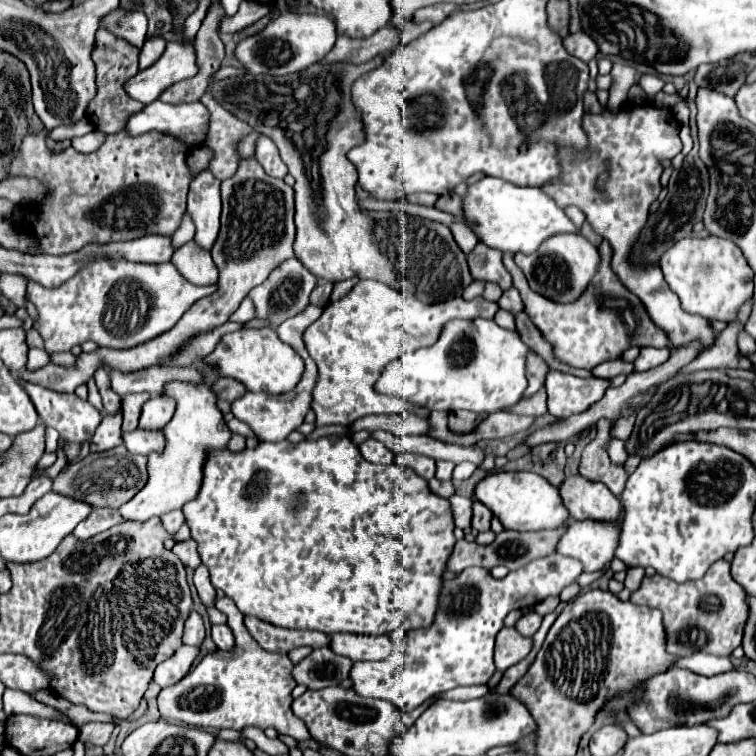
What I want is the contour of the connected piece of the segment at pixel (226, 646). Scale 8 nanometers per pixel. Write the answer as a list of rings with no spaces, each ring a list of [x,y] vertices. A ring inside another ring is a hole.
[[[212,625],[212,639],[222,651],[234,649],[234,633],[228,625]]]

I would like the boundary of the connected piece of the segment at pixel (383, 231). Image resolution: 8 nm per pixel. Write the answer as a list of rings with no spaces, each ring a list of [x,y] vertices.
[[[374,57],[366,63],[314,63],[306,71],[298,71],[294,75],[242,75],[230,77],[224,81],[214,81],[210,91],[216,101],[234,113],[238,119],[250,123],[250,127],[258,133],[270,137],[282,161],[288,167],[288,173],[296,179],[294,193],[296,193],[296,239],[294,239],[294,253],[296,259],[306,265],[318,279],[326,281],[344,281],[350,277],[358,279],[374,279],[388,283],[398,291],[408,291],[418,297],[422,303],[438,303],[452,297],[460,297],[462,289],[468,285],[464,281],[468,271],[466,255],[456,245],[452,231],[436,221],[410,217],[402,213],[382,213],[382,215],[362,215],[356,197],[356,171],[354,165],[348,161],[346,153],[362,143],[366,137],[364,123],[360,119],[358,109],[352,101],[352,83],[360,79],[364,73],[382,65],[382,57]]]

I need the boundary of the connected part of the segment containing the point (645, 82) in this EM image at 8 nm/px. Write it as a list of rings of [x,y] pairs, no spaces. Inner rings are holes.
[[[642,75],[638,83],[646,91],[648,97],[654,97],[664,87],[664,81],[660,77],[656,77],[656,75]]]

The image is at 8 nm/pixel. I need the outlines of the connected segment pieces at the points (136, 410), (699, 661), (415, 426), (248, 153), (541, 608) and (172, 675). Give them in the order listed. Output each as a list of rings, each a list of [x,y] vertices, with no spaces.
[[[126,395],[122,397],[122,409],[124,409],[124,423],[122,423],[122,431],[134,431],[138,427],[138,417],[140,417],[140,409],[146,403],[146,399],[150,399],[152,395]]]
[[[698,651],[694,653],[692,657],[680,657],[676,659],[672,667],[682,667],[682,669],[690,669],[694,673],[700,673],[700,675],[718,675],[718,673],[726,673],[726,671],[732,671],[734,665],[730,661],[730,657],[720,657],[720,655],[706,655],[704,651]]]
[[[400,413],[400,415],[366,415],[364,419],[354,421],[348,427],[348,435],[356,433],[356,431],[376,431],[376,429],[384,429],[390,431],[398,437],[406,437],[406,435],[424,435],[428,431],[428,421],[412,415],[412,413]]]
[[[248,133],[246,137],[242,137],[238,143],[236,143],[236,151],[242,155],[242,157],[252,157],[254,155],[254,141],[256,141],[256,133]]]
[[[550,596],[545,598],[543,601],[537,603],[534,606],[534,610],[538,614],[545,616],[546,614],[553,612],[559,603],[560,598],[558,596]]]
[[[182,645],[170,659],[166,659],[164,663],[160,663],[154,671],[154,681],[160,685],[160,687],[168,687],[168,685],[174,685],[178,683],[192,667],[194,659],[198,657],[200,653],[200,647],[186,647]]]

